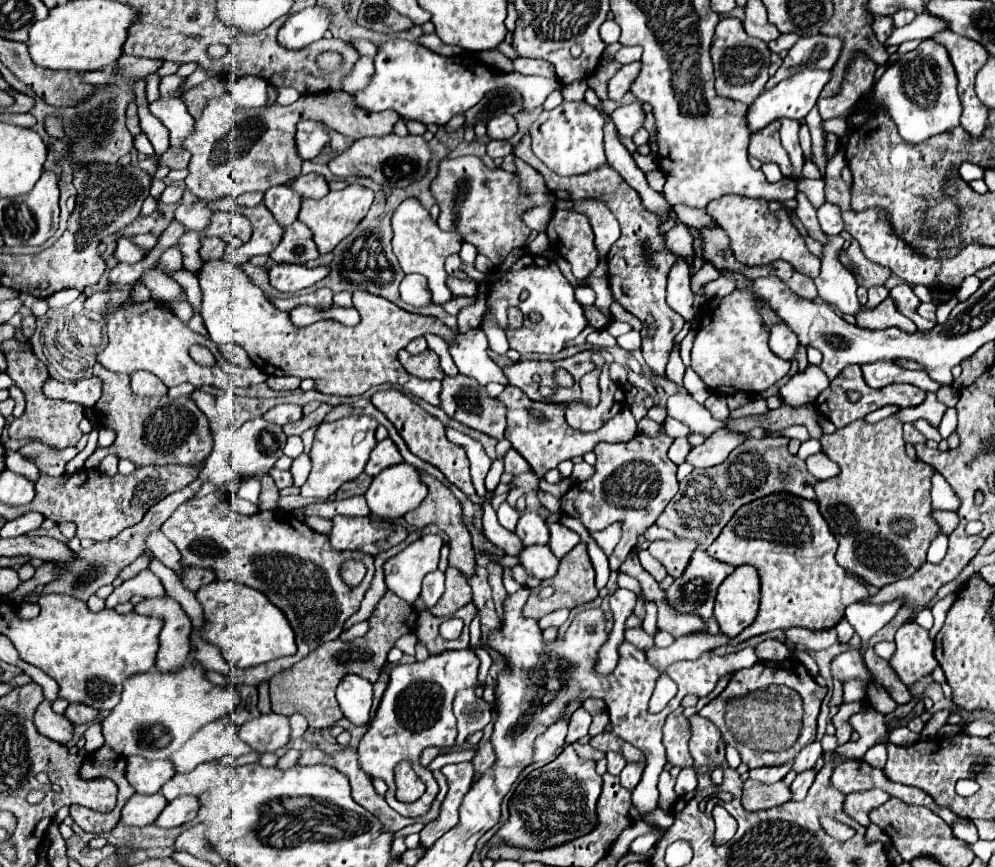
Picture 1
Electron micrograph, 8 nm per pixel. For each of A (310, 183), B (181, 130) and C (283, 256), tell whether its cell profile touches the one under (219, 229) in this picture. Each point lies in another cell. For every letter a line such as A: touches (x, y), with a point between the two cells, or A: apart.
A: apart
B: apart
C: apart

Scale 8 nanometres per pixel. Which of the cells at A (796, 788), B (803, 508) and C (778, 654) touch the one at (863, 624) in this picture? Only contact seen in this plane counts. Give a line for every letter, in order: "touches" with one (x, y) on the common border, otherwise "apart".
A: apart
B: touches (850, 604)
C: apart

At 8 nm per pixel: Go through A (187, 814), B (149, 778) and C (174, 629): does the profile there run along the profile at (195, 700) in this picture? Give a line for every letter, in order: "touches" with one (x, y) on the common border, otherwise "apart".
A: apart
B: touches (138, 754)
C: touches (172, 671)

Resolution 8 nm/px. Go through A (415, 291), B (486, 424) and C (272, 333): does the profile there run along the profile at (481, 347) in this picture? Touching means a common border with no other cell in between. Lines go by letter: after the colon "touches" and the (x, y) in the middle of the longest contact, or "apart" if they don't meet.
A: apart
B: touches (471, 378)
C: touches (456, 341)

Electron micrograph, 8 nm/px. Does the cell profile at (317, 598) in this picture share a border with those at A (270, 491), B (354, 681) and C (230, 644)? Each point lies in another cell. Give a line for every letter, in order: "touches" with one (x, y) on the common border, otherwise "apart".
A: touches (268, 510)
B: apart
C: touches (270, 601)

